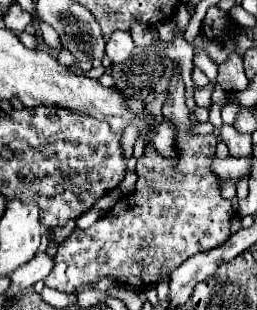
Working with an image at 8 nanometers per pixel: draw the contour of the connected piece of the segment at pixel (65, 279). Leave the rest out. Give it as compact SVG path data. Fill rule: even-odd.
M174 62L174 74L162 114L164 118L170 118L178 128L178 134L182 134L184 156L178 162L178 168L170 168L168 160L162 160L152 148L146 148L136 164L136 192L120 198L112 212L90 228L74 228L54 256L54 268L44 280L48 288L70 294L80 286L98 282L106 276L142 290L148 284L156 284L162 272L170 274L186 258L224 244L230 236L232 206L228 200L220 198L218 180L214 180L210 168L206 168L206 156L214 154L218 140L214 134L192 134L194 124L190 122L190 110L184 100L184 80L178 62Z

